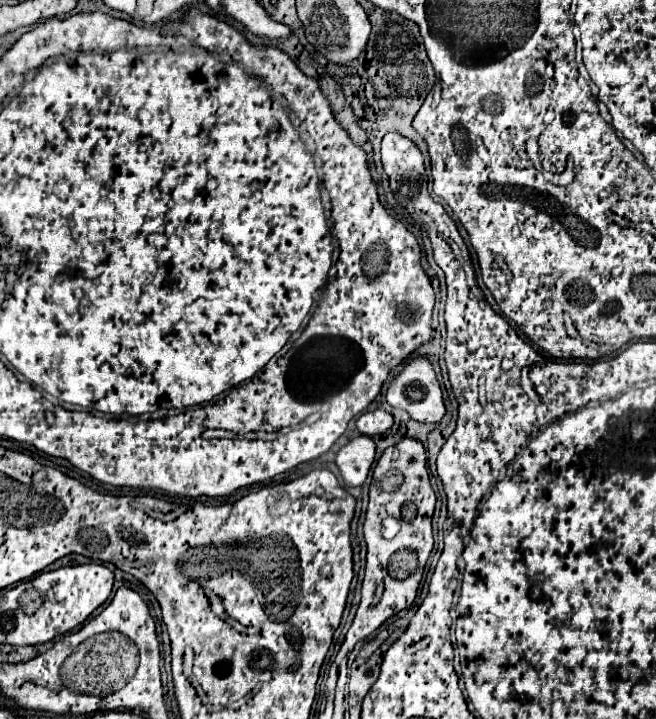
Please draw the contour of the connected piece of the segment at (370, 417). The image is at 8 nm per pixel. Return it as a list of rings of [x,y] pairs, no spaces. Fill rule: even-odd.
[[[373,410],[373,412],[363,412],[357,420],[357,430],[365,436],[377,436],[385,434],[393,426],[393,416],[385,410]]]

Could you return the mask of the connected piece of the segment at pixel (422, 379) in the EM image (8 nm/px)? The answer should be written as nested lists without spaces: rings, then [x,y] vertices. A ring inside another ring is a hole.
[[[415,358],[413,362],[409,362],[403,372],[391,380],[389,390],[387,390],[387,402],[393,408],[401,408],[405,410],[413,420],[417,422],[439,422],[445,414],[445,406],[443,406],[443,396],[441,396],[441,386],[435,378],[435,372],[429,364],[427,358]]]

